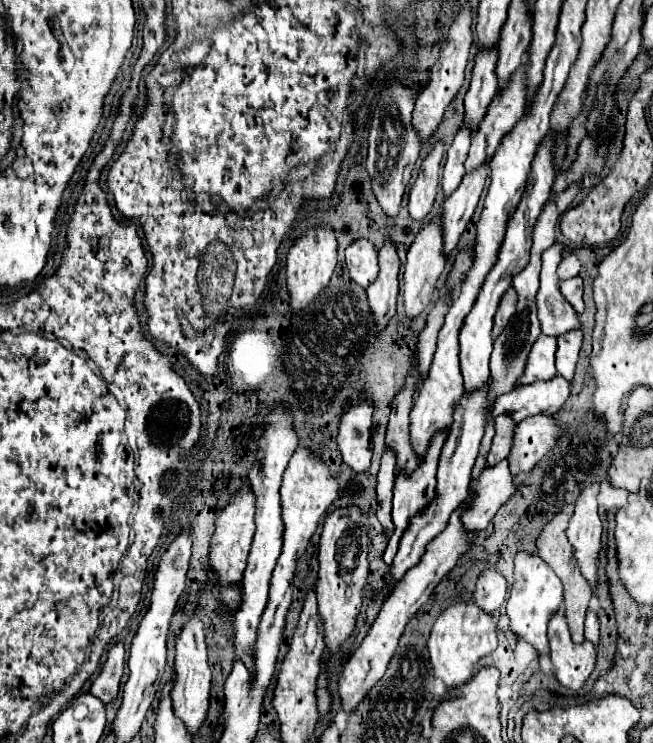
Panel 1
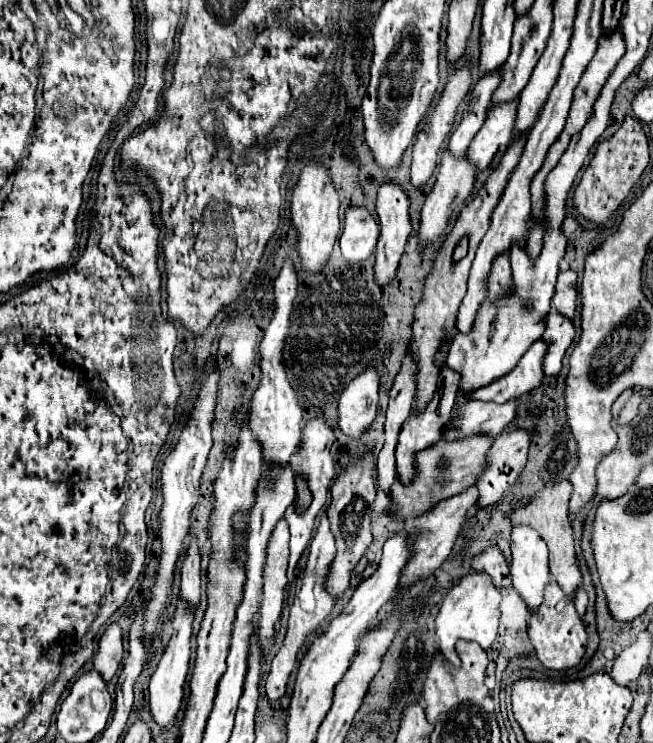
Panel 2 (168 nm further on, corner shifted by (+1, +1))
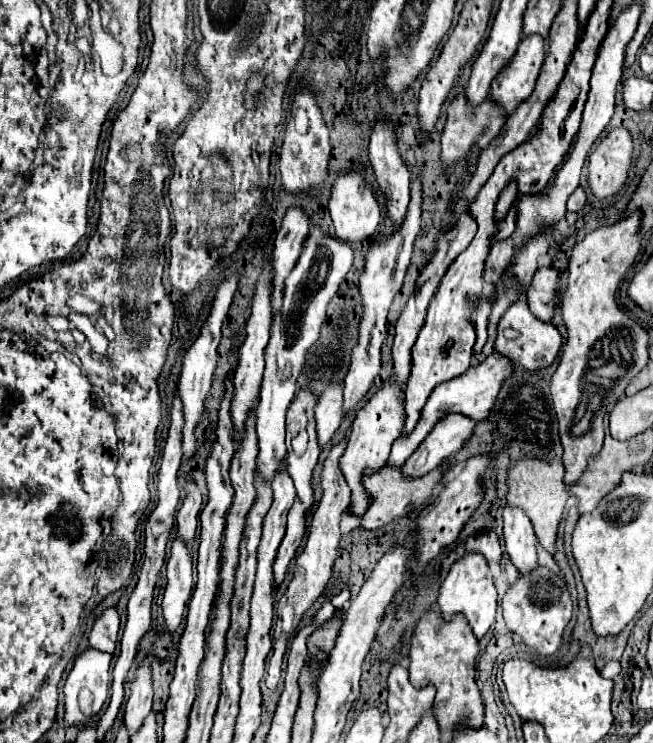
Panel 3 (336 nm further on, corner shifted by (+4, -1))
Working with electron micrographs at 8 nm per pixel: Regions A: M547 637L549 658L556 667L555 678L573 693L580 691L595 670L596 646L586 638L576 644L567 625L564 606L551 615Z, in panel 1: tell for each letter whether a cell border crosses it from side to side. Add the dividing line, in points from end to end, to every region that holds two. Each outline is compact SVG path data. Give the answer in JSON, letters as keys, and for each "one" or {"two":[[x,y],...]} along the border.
{"A":"one"}

